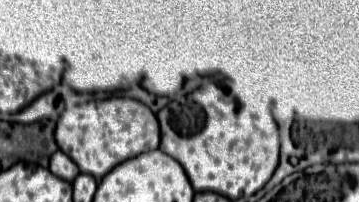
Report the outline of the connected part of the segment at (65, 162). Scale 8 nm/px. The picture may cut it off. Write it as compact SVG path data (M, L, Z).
M56 151L52 155L52 159L50 159L50 171L54 175L58 175L60 179L64 179L64 181L74 181L74 177L80 173L78 165L66 153L62 153L62 151Z

